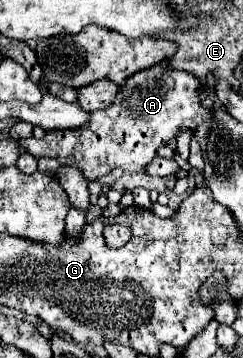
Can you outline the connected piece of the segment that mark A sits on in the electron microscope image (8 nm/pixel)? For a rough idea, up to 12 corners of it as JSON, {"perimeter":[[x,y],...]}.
{"perimeter":[[156,64],[86,128],[22,141],[96,180],[142,172],[210,118],[198,78]]}

